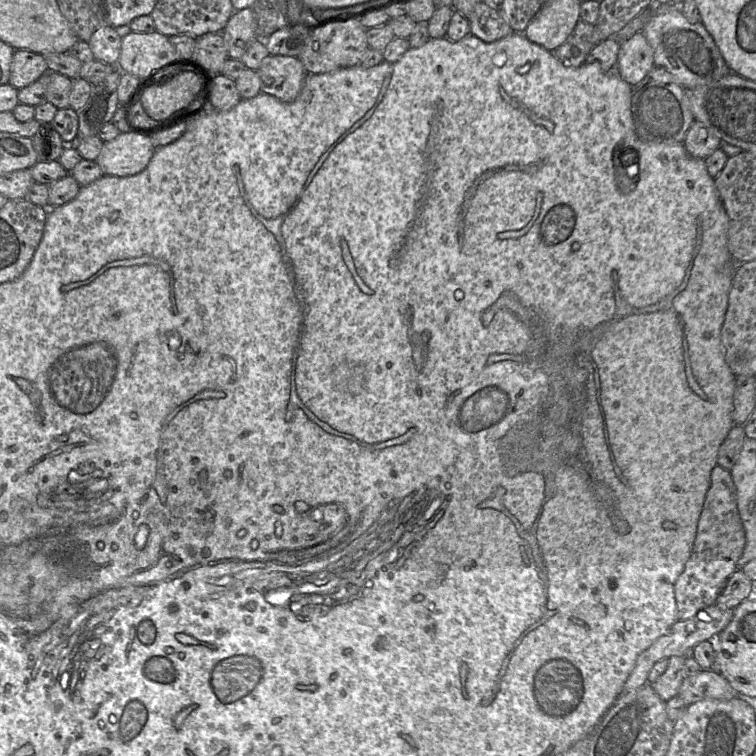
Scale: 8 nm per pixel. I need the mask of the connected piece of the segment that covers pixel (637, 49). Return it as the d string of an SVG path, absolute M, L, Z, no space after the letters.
M642 32L621 43L615 70L625 82L636 86L654 67L653 50Z

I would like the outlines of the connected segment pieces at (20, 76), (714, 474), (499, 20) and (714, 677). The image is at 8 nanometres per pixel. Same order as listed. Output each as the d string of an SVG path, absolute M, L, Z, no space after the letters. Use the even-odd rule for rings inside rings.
M16 50L10 66L9 82L16 89L37 81L48 70L43 55L26 50Z
M716 465L711 472L711 483L701 511L691 555L675 583L677 616L680 620L694 617L701 609L715 605L730 576L737 570L737 562L746 543L745 530L737 508L736 488L729 470Z
M480 1L468 17L470 33L490 43L514 33L500 13L499 7Z
M702 670L695 675L684 678L677 696L688 706L701 700L725 701L740 695L716 670Z

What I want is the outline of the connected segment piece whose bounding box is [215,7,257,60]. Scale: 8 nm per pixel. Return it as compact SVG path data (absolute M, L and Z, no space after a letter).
M251 7L242 9L240 11L234 11L228 20L224 29L221 29L216 34L221 35L226 43L229 58L240 60L247 51L250 44L256 37L256 19Z

